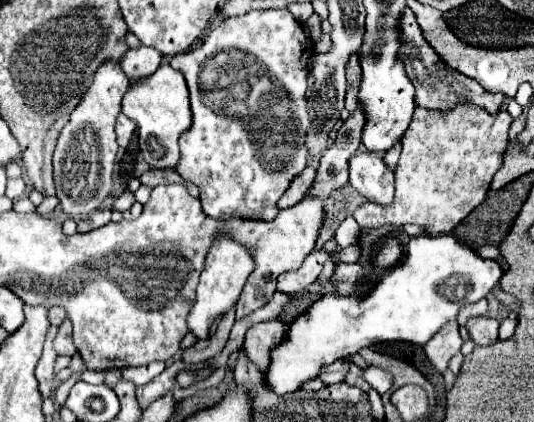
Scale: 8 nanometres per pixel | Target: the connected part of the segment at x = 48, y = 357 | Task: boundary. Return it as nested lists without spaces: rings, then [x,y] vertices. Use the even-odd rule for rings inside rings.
[[[51,326],[47,336],[45,336],[45,348],[43,348],[43,356],[37,364],[37,370],[35,370],[35,376],[37,376],[37,382],[39,382],[39,390],[43,394],[43,398],[47,398],[51,394],[51,388],[53,388],[53,364],[55,364],[55,350],[51,346],[53,338],[57,334],[57,326]]]

